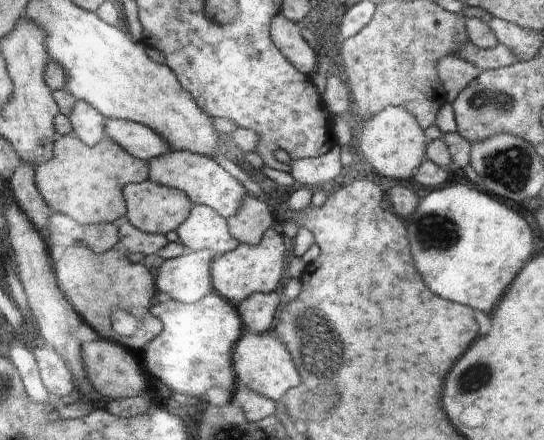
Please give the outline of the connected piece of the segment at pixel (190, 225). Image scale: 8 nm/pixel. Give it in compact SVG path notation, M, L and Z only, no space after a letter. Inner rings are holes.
M193 204L189 219L175 230L187 251L210 249L216 256L222 256L238 247L227 219L210 206Z

